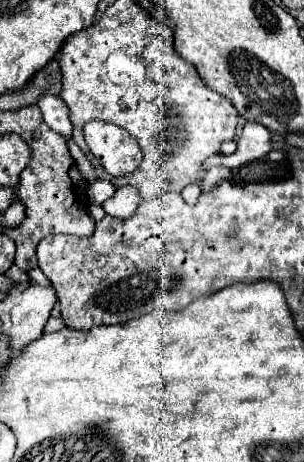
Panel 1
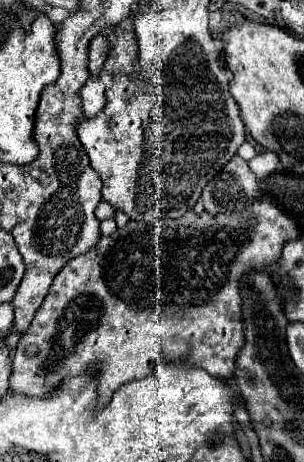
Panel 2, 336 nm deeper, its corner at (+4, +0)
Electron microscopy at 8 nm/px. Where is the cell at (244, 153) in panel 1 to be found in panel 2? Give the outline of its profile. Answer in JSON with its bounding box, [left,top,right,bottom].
[249,152,279,178]

